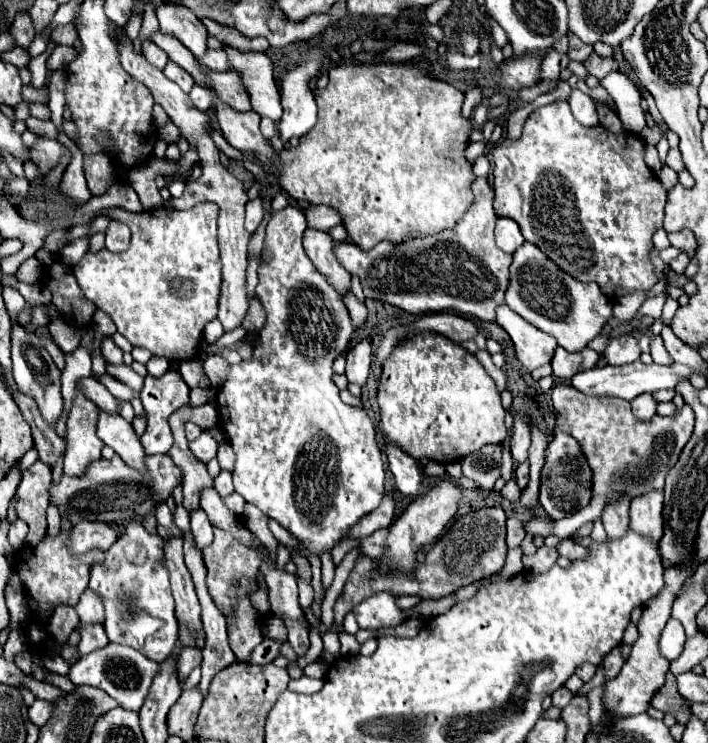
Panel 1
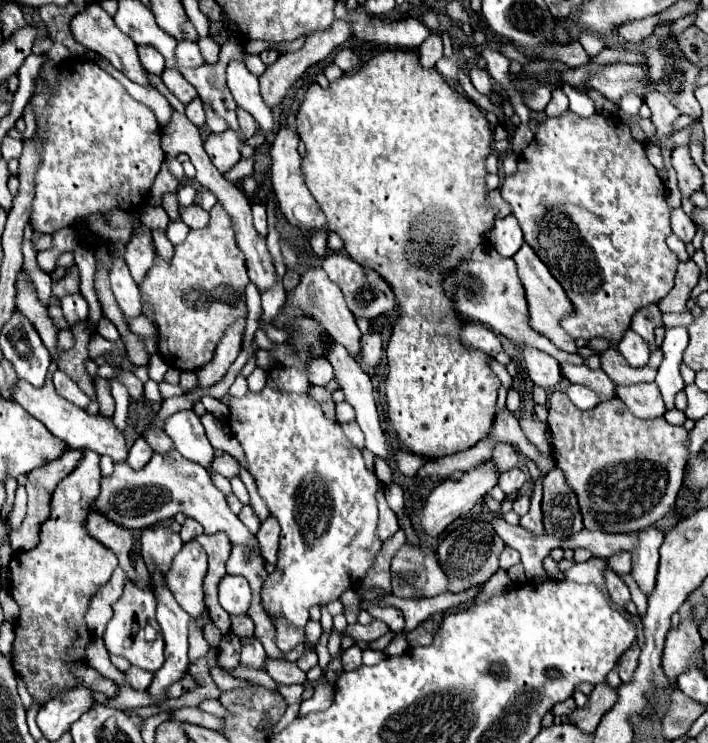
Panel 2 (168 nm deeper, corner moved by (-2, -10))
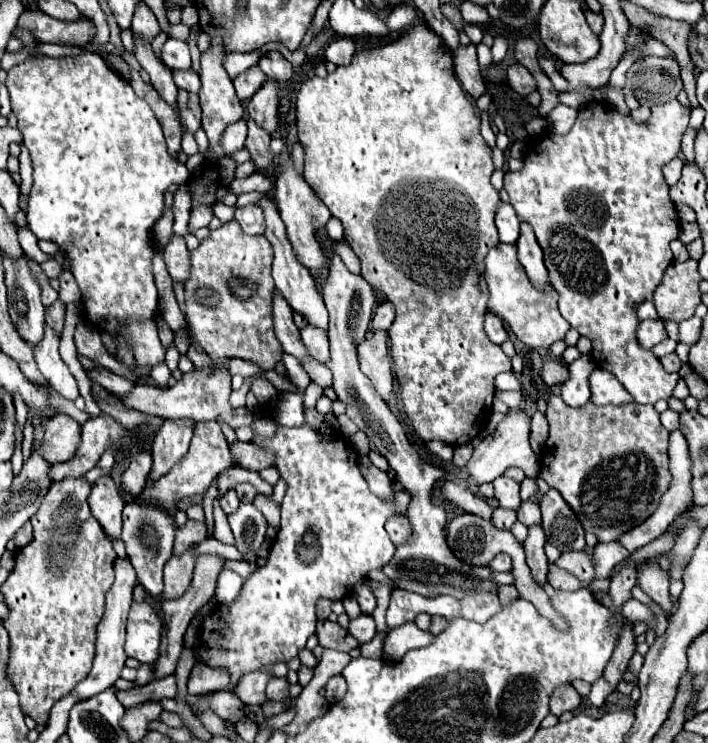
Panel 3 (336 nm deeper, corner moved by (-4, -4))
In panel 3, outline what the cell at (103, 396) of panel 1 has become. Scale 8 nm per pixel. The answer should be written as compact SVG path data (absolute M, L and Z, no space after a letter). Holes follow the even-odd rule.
M43 338L41 346L35 350L35 362L45 380L57 390L61 396L75 400L79 396L79 386L75 376L69 372L67 364L59 356L59 338Z

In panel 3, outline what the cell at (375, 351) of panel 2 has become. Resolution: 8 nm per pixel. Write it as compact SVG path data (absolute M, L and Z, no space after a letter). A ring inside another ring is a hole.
M383 302L379 304L379 308L375 310L373 314L373 330L389 330L391 324L393 324L393 318L395 318L395 312L393 312L393 306L391 302Z

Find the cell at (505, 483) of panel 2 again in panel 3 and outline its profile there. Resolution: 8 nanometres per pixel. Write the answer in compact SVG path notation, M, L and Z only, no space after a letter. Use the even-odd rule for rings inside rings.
M501 476L493 482L493 486L495 486L495 498L497 498L499 506L511 508L511 510L519 508L521 498L519 498L519 482L517 480Z

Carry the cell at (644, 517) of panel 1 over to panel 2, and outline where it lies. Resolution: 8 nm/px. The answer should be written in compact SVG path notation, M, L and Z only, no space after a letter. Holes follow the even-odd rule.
M655 526L639 532L639 548L633 552L631 576L645 596L649 596L651 590L655 588L661 544L663 544L663 532L659 532Z

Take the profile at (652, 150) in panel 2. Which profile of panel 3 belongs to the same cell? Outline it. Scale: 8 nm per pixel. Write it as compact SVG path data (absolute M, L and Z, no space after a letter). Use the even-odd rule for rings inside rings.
M674 158L668 165L665 165L662 169L665 181L669 186L676 184L682 175L682 169L684 162L679 158Z

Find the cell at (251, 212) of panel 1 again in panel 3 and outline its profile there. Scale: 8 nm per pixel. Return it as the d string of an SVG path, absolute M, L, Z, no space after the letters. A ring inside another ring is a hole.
M247 204L243 208L237 208L235 220L241 224L241 228L247 234L263 234L265 232L265 216L261 206L257 204Z

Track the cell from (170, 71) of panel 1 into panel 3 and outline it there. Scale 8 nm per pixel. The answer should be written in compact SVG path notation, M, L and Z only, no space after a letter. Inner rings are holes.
M173 70L173 80L179 88L187 90L187 92L199 92L201 82L199 82L199 74L195 70Z

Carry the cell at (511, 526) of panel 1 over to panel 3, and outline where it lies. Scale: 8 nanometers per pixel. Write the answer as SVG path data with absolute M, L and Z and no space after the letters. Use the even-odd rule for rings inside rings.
M497 554L493 560L491 560L491 570L495 572L509 572L511 570L511 558L507 554Z

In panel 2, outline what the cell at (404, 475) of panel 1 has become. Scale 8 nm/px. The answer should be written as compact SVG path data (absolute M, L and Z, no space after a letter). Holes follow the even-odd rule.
M329 340L329 344L327 344L327 360L331 362L331 366L335 370L335 380L339 384L339 390L345 394L345 402L349 402L355 408L357 424L365 434L365 448L371 450L375 456L381 456L383 460L389 460L391 442L385 438L385 432L381 430L381 424L379 424L379 412L377 412L375 398L373 398L371 378L359 368L359 364L349 356L349 352L341 344L337 344L335 340Z

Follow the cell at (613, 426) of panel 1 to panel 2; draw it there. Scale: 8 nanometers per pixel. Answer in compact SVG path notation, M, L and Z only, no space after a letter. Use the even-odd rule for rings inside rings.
M553 392L549 396L549 432L553 436L555 464L563 470L567 486L577 494L583 526L587 530L601 530L611 534L635 532L653 526L661 520L677 500L677 492L683 484L683 468L687 458L685 438L689 432L683 426L671 426L663 416L641 420L627 412L627 406L619 398L597 404L591 410L579 410L567 400L565 392Z

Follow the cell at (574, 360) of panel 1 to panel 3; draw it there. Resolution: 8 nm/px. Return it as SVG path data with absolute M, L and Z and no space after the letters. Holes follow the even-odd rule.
M595 368L593 374L589 376L589 384L591 384L591 400L597 402L597 406L605 406L605 404L619 406L633 402L631 394L627 394L621 382L617 382L617 378L613 378L613 374L609 374L607 370Z

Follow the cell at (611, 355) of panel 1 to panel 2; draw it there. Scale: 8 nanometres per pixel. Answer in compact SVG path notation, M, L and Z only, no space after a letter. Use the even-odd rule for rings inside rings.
M627 330L627 334L623 336L623 340L619 342L619 352L627 358L629 364L633 364L635 368L641 368L649 362L649 344L635 334L633 330Z

